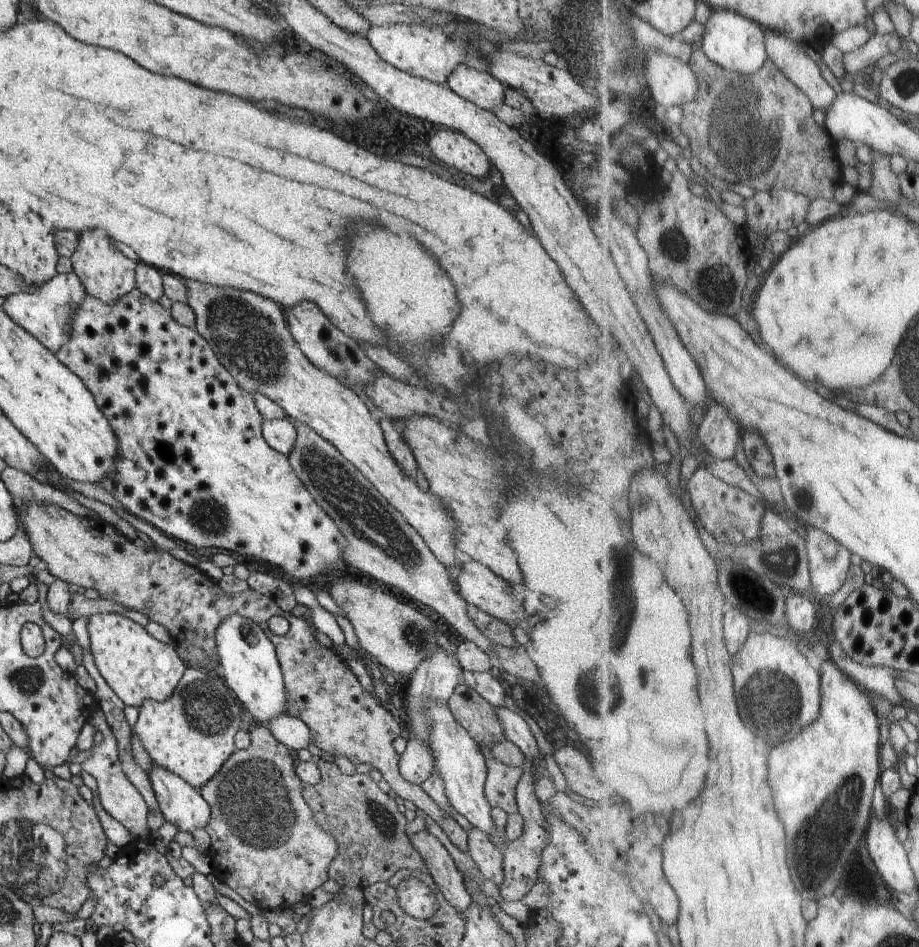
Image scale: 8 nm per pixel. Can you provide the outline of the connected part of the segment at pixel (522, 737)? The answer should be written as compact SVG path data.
M502 706L494 707L494 712L502 724L502 732L504 732L505 738L518 745L527 762L538 762L541 757L544 757L540 746L534 740L534 734L532 734L528 722L520 714Z

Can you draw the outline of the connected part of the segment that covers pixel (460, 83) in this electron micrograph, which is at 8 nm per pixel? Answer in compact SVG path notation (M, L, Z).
M460 64L446 80L458 96L487 111L492 111L504 101L505 86L490 73Z

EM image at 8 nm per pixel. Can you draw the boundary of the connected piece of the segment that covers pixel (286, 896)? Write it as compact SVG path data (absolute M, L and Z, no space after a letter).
M257 725L249 734L250 746L235 750L214 778L198 790L212 811L205 830L210 835L213 874L264 912L292 908L296 903L308 901L316 888L326 885L330 863L338 854L338 843L314 820L313 809L302 796L302 782L294 767L297 757L266 726Z

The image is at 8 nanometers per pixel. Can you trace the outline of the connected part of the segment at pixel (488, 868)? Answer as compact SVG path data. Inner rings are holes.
M474 826L467 831L467 840L468 852L478 865L480 872L486 879L491 879L496 885L499 885L504 880L503 851L485 832Z

